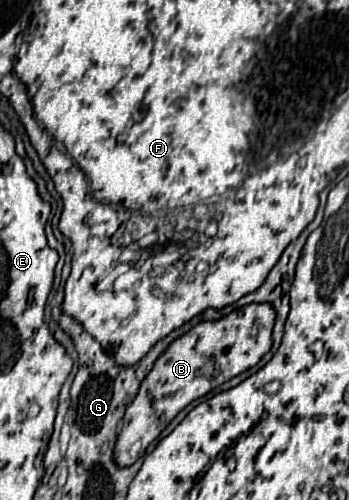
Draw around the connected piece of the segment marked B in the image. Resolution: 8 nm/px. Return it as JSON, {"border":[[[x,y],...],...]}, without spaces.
{"border":[[[248,304],[220,320],[204,320],[190,332],[178,336],[158,356],[146,380],[142,380],[138,396],[126,406],[122,430],[114,446],[114,462],[122,468],[134,464],[184,406],[256,366],[272,348],[274,318],[274,308],[270,304]]]}

